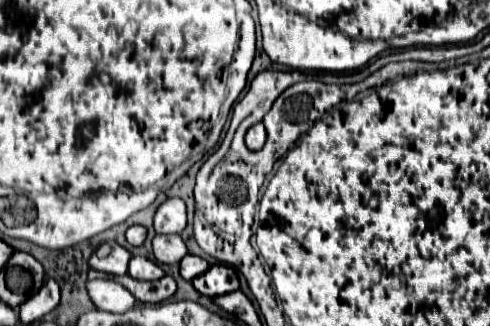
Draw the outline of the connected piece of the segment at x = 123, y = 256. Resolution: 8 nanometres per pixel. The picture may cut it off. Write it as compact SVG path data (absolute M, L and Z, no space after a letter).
M109 242L109 246L111 246L109 256L105 256L105 258L97 258L97 254L93 254L93 256L89 258L89 266L95 268L95 270L113 274L113 276L127 274L127 264L129 264L131 254L129 254L123 246L115 244L115 242Z

